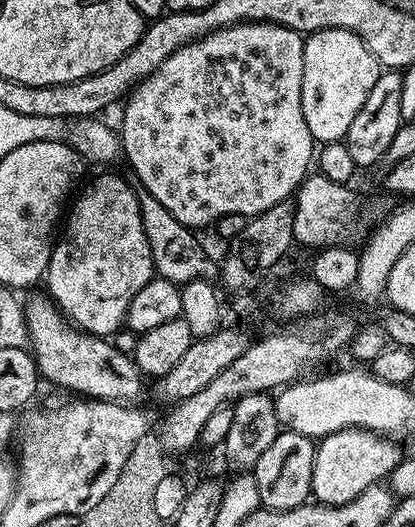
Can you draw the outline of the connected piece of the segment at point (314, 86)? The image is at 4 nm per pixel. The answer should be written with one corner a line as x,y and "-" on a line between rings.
325,29
310,32
304,38
301,109
305,113
305,125
316,144
346,140
349,125
353,125
357,109
365,105
365,97
369,97
369,89
373,89
379,74
380,64
351,31

